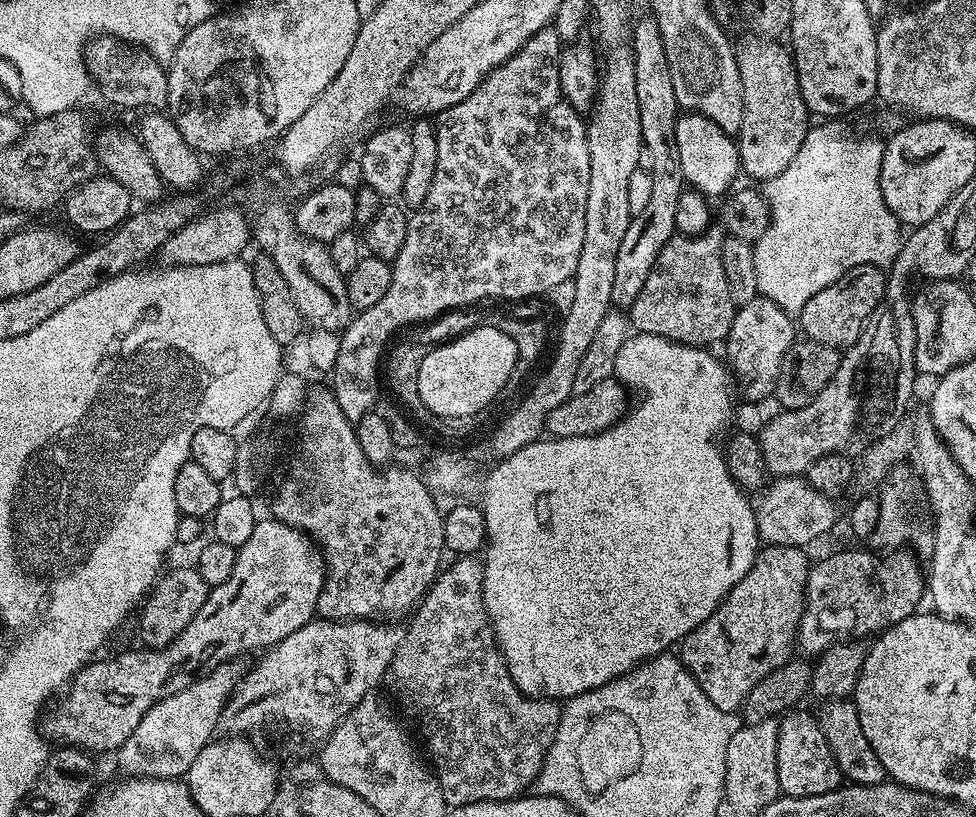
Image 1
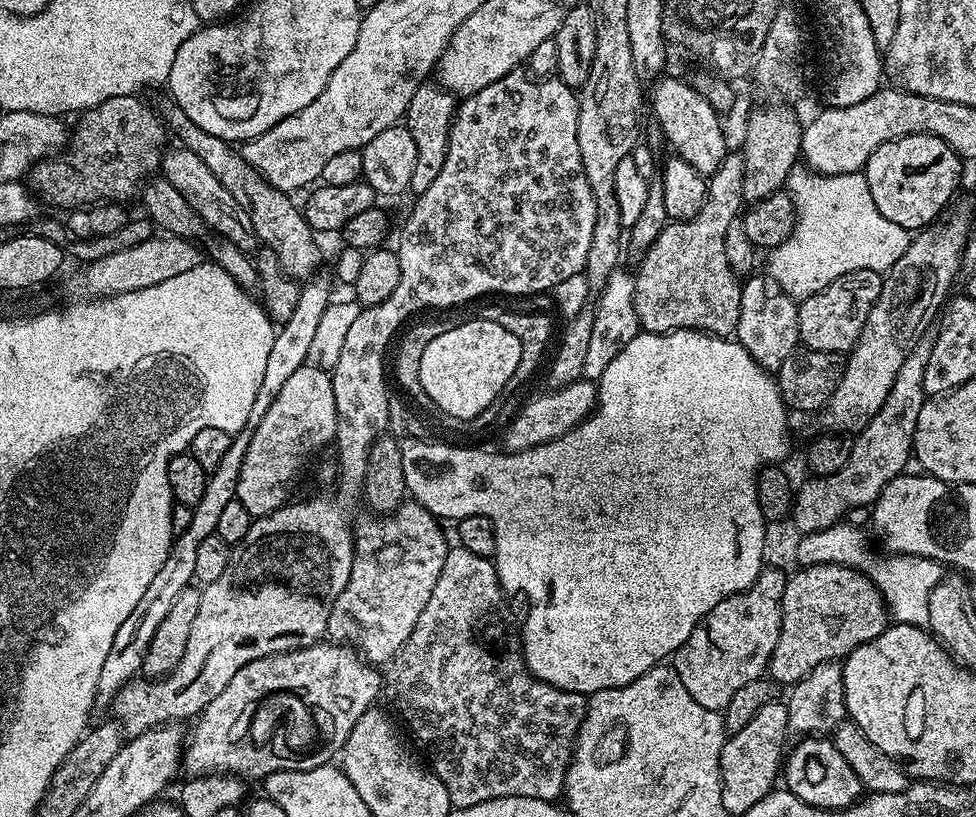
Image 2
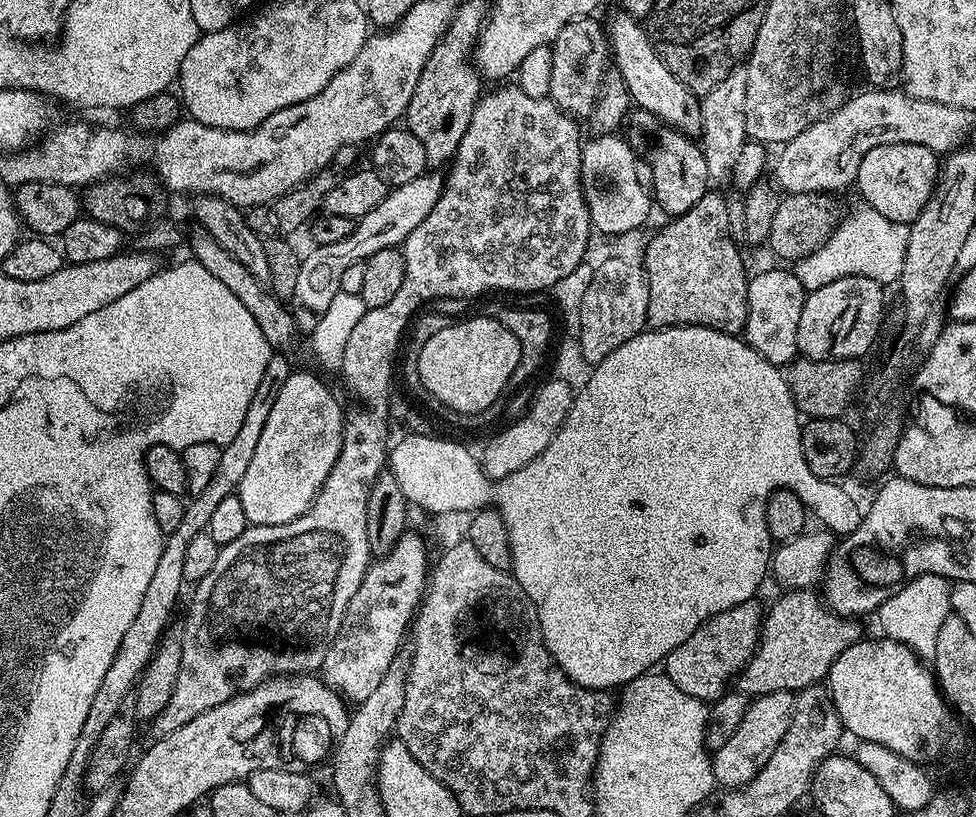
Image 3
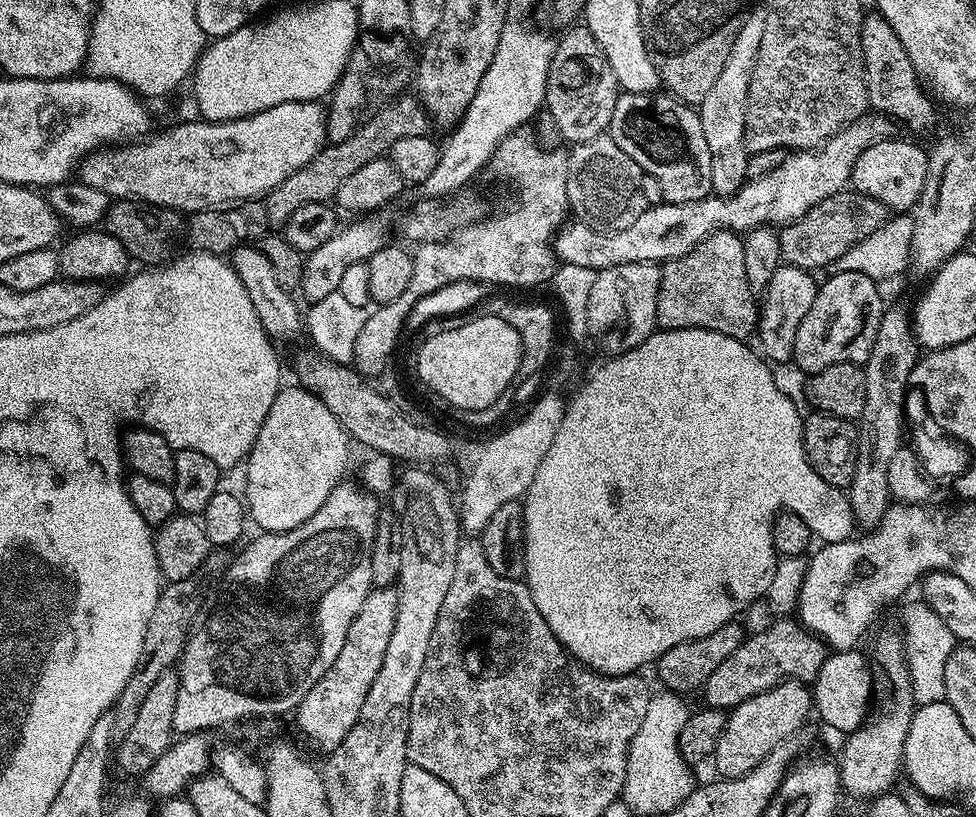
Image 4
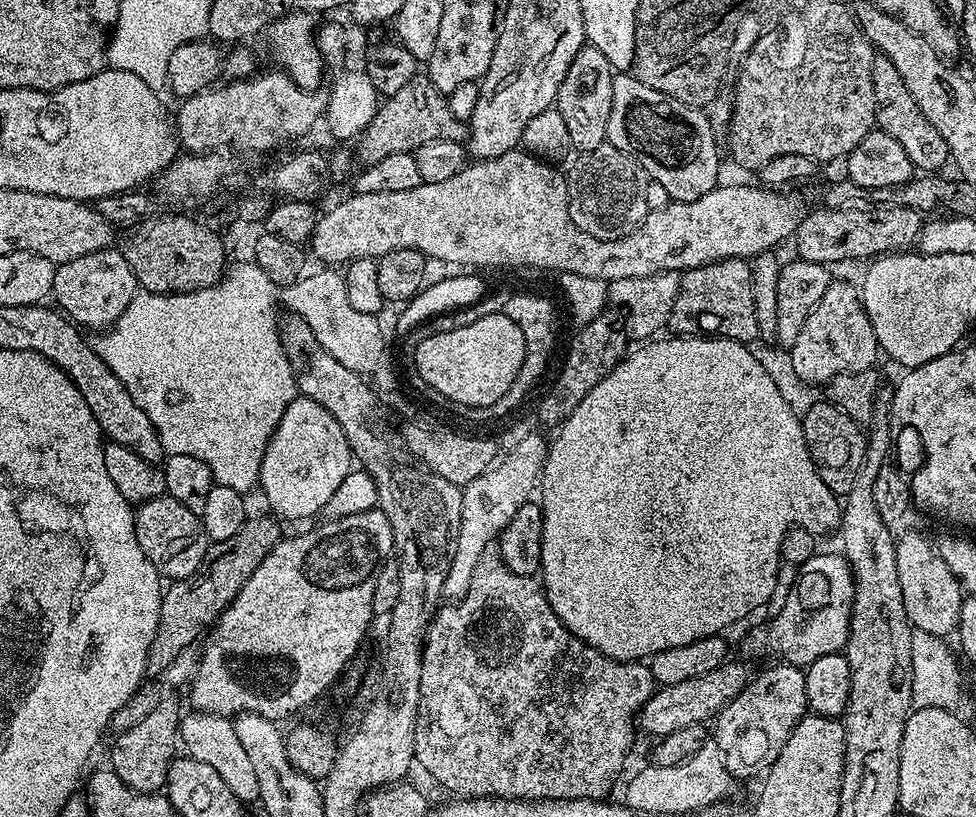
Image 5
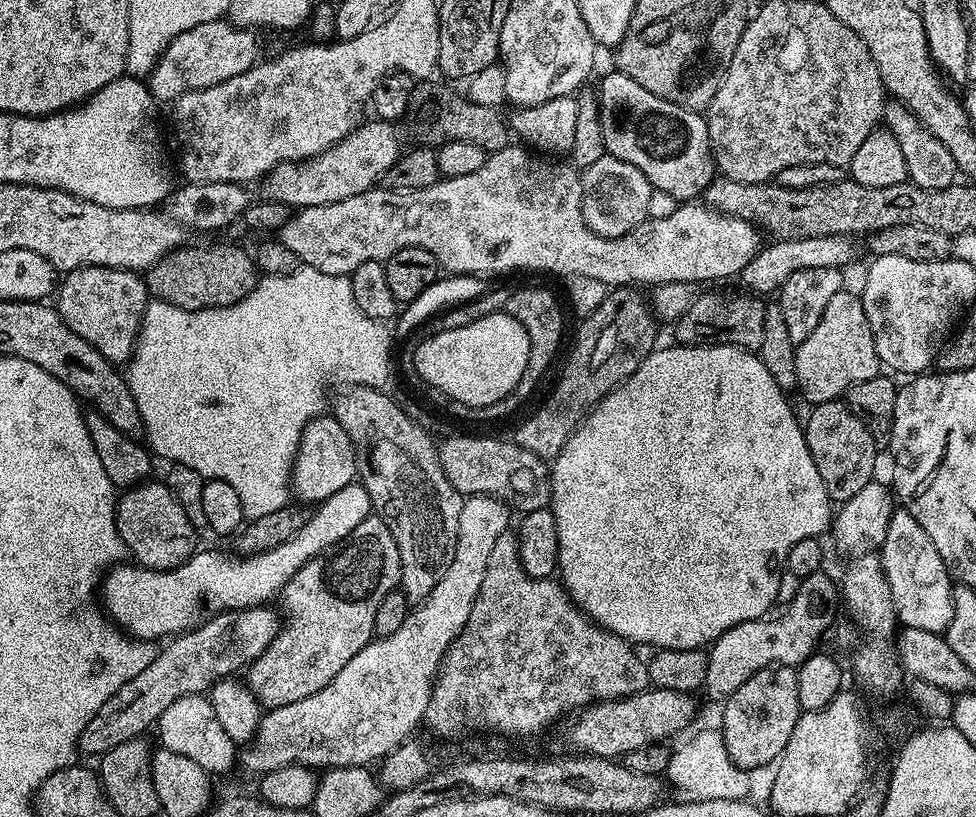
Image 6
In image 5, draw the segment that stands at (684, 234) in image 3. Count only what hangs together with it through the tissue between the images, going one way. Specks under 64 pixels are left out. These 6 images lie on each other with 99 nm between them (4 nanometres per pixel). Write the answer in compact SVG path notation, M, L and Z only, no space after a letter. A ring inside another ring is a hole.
M747 259L715 260L712 264L689 268L680 277L680 289L666 328L678 336L707 336L751 345L758 337L751 263Z

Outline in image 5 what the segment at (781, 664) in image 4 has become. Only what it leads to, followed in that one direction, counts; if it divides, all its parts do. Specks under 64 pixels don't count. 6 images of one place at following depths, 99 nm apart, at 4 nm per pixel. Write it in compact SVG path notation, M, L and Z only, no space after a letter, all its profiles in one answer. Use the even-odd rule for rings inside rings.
M732 663L720 664L710 670L710 674L702 674L702 678L686 678L686 682L657 687L652 697L640 709L639 727L644 727L652 738L659 738L684 726L703 725L706 720L711 721L749 682L750 671L748 672L747 666Z

